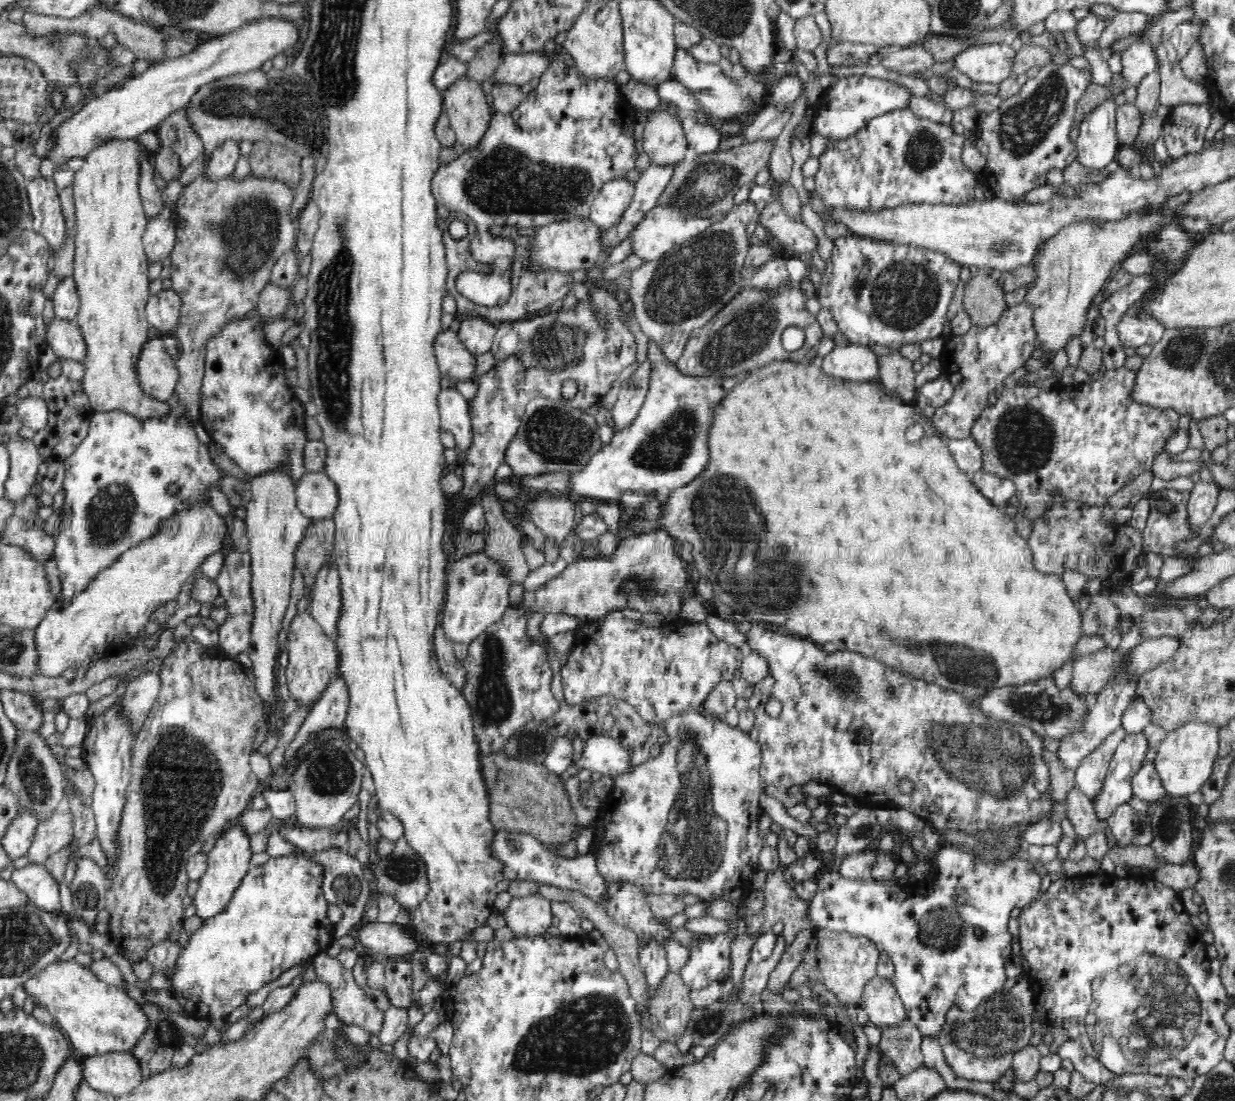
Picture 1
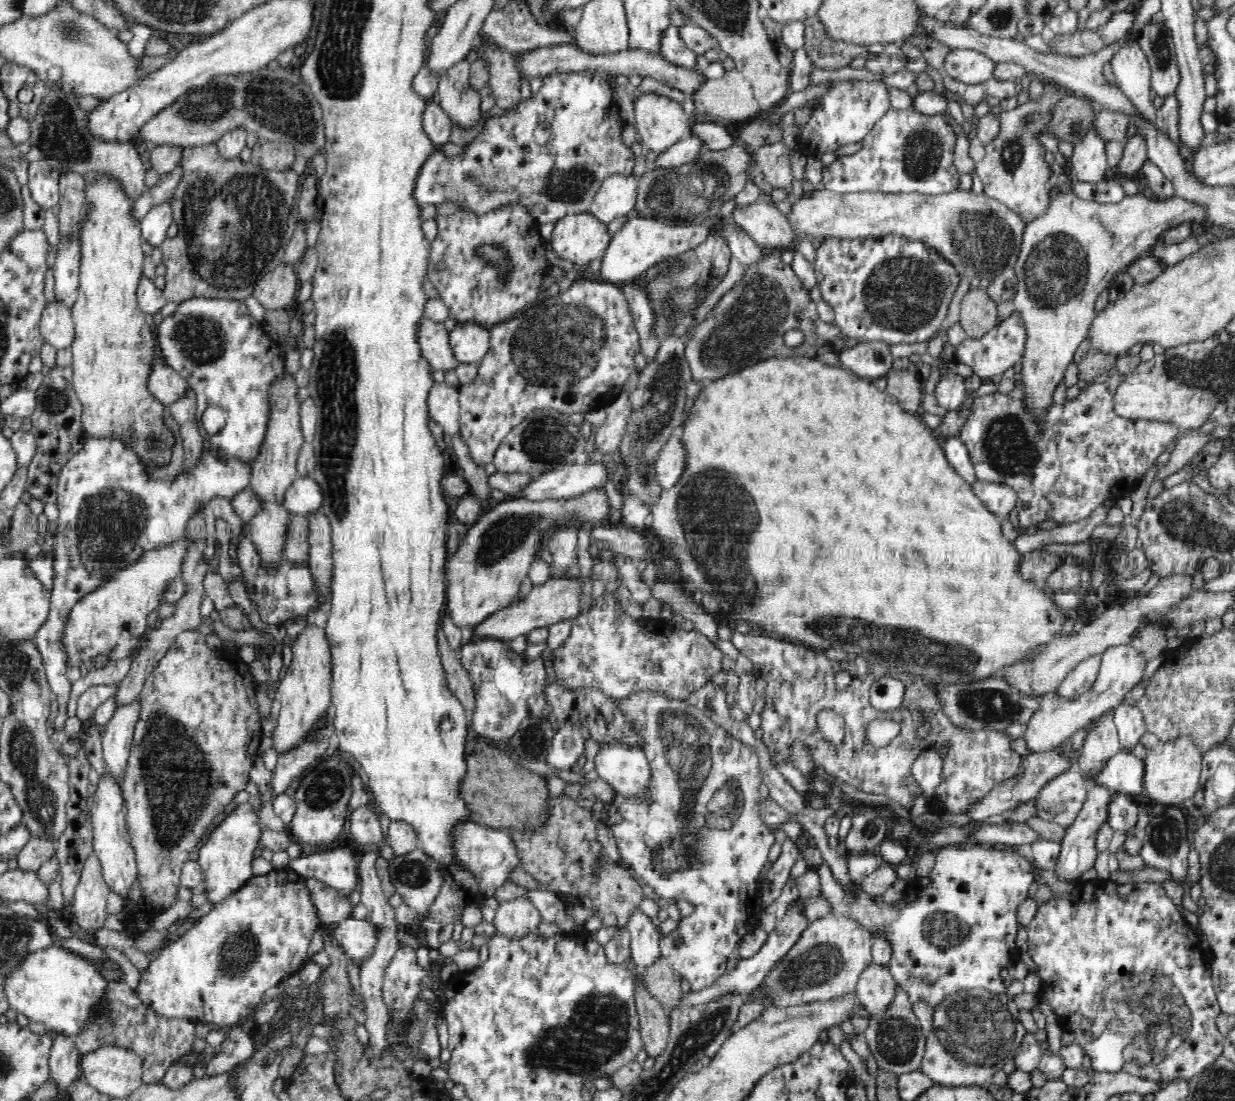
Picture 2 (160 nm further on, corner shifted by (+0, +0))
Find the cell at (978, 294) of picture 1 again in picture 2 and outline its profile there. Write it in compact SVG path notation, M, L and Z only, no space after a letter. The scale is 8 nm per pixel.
M972 288L964 295L960 304L959 323L966 336L981 337L998 323L998 303L984 288Z

